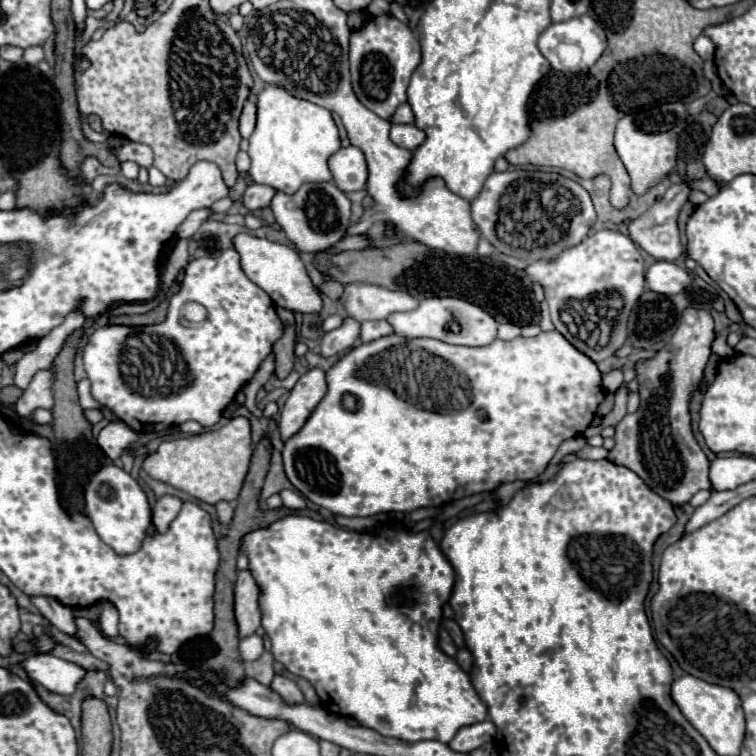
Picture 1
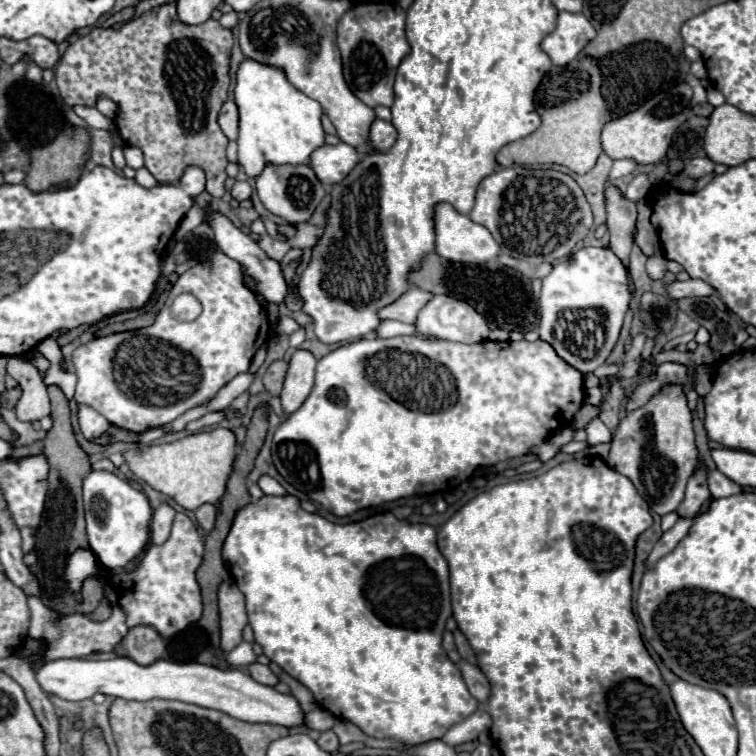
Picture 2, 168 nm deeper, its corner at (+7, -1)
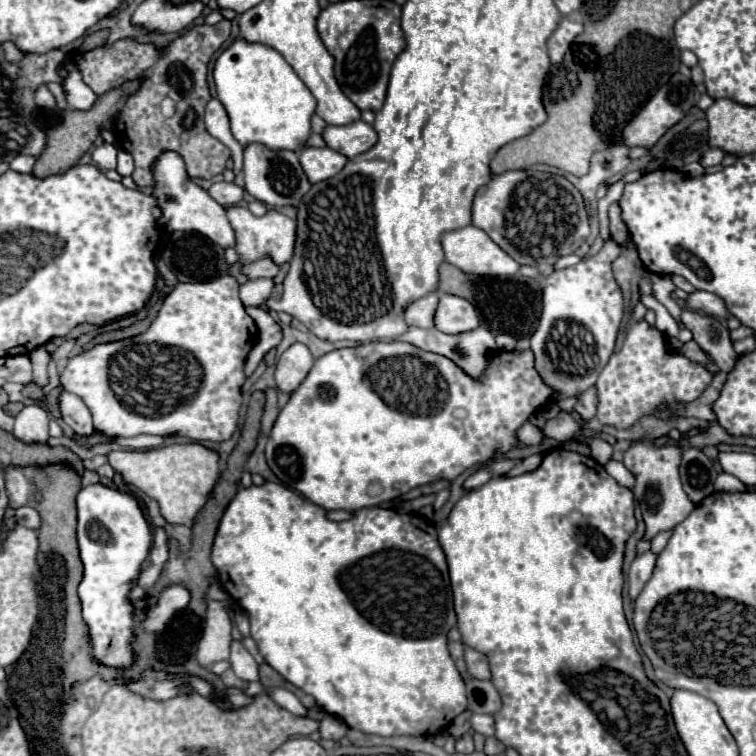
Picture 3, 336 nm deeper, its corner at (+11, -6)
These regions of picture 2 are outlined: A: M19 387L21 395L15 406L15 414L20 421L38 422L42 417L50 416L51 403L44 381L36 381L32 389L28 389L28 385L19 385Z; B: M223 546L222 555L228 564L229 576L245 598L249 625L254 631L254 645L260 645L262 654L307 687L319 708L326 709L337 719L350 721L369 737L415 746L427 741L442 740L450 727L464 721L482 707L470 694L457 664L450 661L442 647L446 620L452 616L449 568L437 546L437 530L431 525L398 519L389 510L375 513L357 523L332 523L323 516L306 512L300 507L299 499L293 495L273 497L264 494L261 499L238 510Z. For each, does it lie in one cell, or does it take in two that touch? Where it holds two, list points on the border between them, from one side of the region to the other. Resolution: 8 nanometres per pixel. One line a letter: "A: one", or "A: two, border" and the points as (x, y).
A: one
B: one

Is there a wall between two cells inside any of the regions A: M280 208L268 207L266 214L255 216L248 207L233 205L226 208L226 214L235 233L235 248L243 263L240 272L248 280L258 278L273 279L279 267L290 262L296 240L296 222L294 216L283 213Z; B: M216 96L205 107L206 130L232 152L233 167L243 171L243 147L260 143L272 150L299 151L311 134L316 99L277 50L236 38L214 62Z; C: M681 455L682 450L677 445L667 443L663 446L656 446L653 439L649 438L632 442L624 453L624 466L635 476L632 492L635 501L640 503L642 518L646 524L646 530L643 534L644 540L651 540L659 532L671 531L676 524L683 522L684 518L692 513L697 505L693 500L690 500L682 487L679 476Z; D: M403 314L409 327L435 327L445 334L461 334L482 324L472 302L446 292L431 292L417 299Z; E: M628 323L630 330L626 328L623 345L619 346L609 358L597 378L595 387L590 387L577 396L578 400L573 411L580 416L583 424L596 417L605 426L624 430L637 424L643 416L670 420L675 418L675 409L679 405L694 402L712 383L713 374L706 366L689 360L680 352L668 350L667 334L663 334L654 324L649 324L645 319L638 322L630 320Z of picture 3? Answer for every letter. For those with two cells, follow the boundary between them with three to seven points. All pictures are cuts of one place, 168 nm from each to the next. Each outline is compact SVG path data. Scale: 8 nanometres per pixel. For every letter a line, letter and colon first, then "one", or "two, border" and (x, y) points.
A: two, border (243, 263), (253, 262), (268, 256), (279, 266)
B: two, border (218, 98), (227, 114), (232, 135), (243, 146)
C: one
D: two, border (439, 292), (433, 318), (435, 326)
E: two, border (595, 386), (597, 400), (595, 416)

